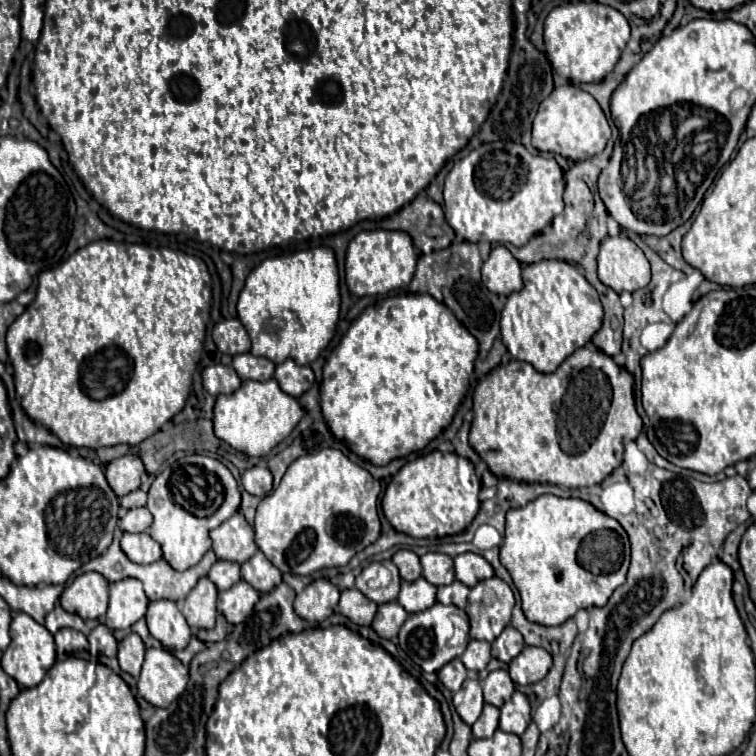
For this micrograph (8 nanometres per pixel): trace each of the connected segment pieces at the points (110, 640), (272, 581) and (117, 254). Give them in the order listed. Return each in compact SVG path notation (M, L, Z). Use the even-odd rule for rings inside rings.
M97 624L87 638L91 656L99 657L101 655L107 656L107 658L117 656L117 640L115 640L113 632L105 624Z
M259 550L253 558L241 564L241 578L259 592L271 592L281 582L281 572Z
M95 240L83 248L79 248L67 262L59 264L53 270L45 270L39 274L39 286L35 300L25 308L25 312L9 326L7 332L7 350L11 364L15 368L15 386L21 408L33 422L43 422L53 434L61 438L63 444L75 448L101 448L101 446L117 446L129 444L135 446L145 438L153 436L167 420L171 420L183 406L191 392L191 378L201 360L201 348L205 338L205 324L209 320L211 308L211 276L205 262L197 256L175 252L169 248L149 248L141 244L113 242L113 240ZM31 356L39 356L37 364L29 364Z

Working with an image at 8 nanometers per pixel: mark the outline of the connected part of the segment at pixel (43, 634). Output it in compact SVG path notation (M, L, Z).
M17 612L11 620L11 644L3 652L3 670L11 678L15 678L19 682L19 686L31 688L43 680L47 670L53 666L53 662L55 662L53 634L43 624L35 622L29 614Z

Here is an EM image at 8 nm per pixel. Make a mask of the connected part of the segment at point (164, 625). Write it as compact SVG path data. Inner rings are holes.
M155 600L149 602L147 608L147 626L149 632L171 650L183 650L191 638L191 628L183 618L181 610L171 600Z

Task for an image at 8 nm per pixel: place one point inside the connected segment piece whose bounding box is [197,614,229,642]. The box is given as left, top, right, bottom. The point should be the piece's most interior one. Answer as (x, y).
(219, 632)

